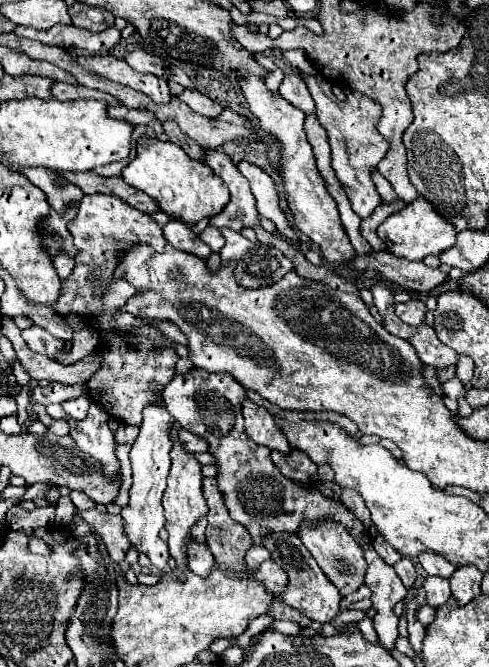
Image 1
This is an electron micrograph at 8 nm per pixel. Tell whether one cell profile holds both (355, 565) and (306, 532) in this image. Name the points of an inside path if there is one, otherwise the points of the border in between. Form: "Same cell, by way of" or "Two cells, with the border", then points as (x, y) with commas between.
Same cell, by way of (326, 546)

